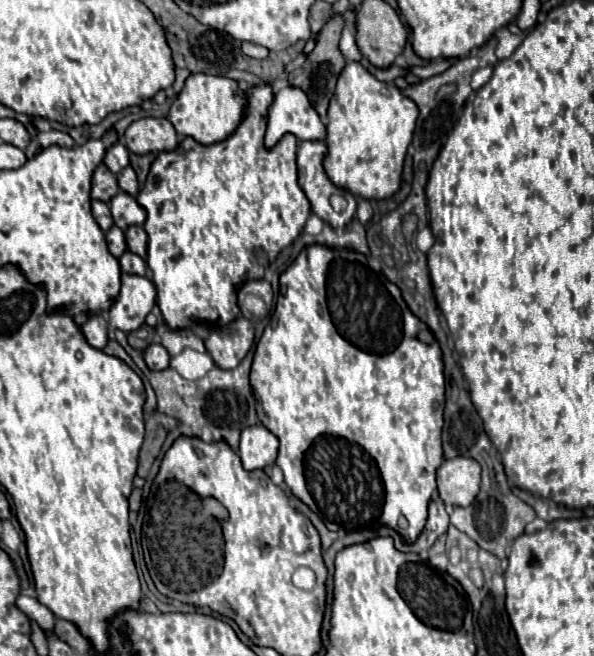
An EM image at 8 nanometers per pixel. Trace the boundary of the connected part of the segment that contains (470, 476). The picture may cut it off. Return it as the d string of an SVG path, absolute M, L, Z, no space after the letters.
M457 456L443 460L437 468L437 488L439 496L453 506L467 506L479 494L481 466L477 460L467 456Z

